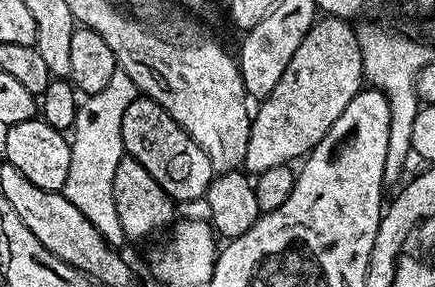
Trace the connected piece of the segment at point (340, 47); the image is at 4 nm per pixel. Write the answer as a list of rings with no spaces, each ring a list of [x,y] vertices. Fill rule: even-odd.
[[[324,16],[316,20],[310,31],[301,39],[301,47],[293,51],[293,59],[289,59],[289,67],[285,67],[285,75],[277,79],[277,87],[265,99],[258,102],[259,110],[254,110],[249,131],[249,147],[245,151],[243,165],[246,172],[258,175],[286,166],[287,161],[298,162],[306,158],[317,143],[333,127],[333,123],[349,107],[349,103],[364,88],[363,64],[361,63],[361,47],[357,43],[357,32],[350,29],[348,22],[341,17]]]

